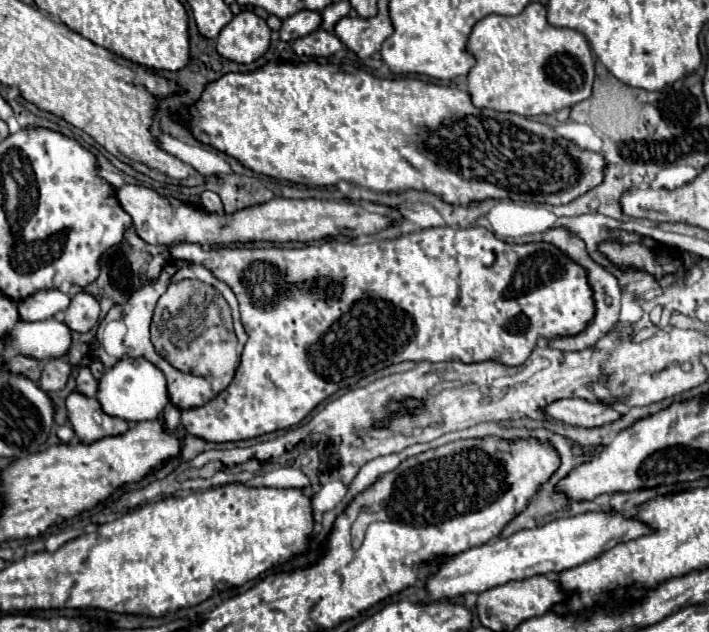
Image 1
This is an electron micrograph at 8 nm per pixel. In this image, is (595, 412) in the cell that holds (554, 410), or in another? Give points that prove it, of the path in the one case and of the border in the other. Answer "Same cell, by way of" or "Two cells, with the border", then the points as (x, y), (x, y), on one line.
Same cell, by way of (570, 404)

